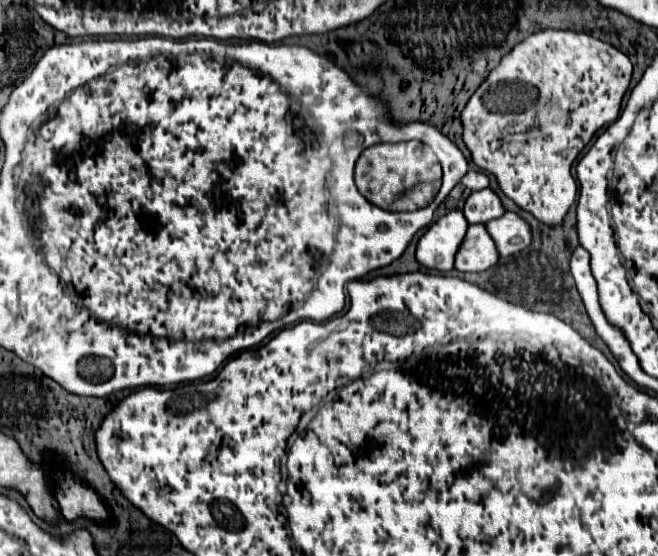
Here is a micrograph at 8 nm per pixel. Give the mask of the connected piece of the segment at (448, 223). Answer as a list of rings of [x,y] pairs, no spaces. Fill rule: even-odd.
[[[458,210],[448,212],[438,222],[434,222],[416,246],[416,260],[420,262],[420,266],[438,272],[452,270],[454,254],[458,252],[458,246],[464,240],[466,228],[468,222]]]

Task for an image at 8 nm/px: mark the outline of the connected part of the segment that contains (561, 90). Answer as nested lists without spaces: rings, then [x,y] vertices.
[[[542,30],[538,34],[532,34],[530,38],[522,40],[520,44],[516,44],[502,60],[500,64],[488,74],[488,78],[478,86],[478,90],[472,94],[472,98],[468,100],[466,108],[462,110],[462,126],[464,126],[464,132],[462,132],[462,140],[466,144],[466,148],[470,150],[472,154],[472,162],[490,172],[492,176],[496,176],[498,180],[498,186],[500,190],[516,202],[518,208],[530,212],[538,222],[554,228],[554,226],[560,226],[564,222],[564,216],[568,214],[570,206],[574,204],[576,200],[576,182],[572,178],[572,162],[578,158],[578,154],[586,148],[586,144],[592,140],[592,136],[596,134],[596,130],[600,130],[604,124],[610,124],[618,118],[618,112],[620,112],[620,104],[622,104],[622,98],[630,86],[630,78],[632,78],[632,62],[626,54],[622,54],[620,50],[616,50],[612,44],[606,44],[606,42],[600,42],[596,38],[592,38],[590,34],[584,34],[584,32],[572,32],[572,30]]]

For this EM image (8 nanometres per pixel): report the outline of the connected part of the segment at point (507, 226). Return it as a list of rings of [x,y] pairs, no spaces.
[[[504,212],[498,220],[486,222],[486,230],[492,236],[500,256],[516,254],[530,244],[530,228],[514,212]]]

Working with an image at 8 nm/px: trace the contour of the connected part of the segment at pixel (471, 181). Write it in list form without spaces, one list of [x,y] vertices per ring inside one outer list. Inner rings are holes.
[[[470,170],[466,172],[466,176],[462,176],[462,184],[468,186],[470,190],[482,190],[488,188],[488,176],[478,170]]]

